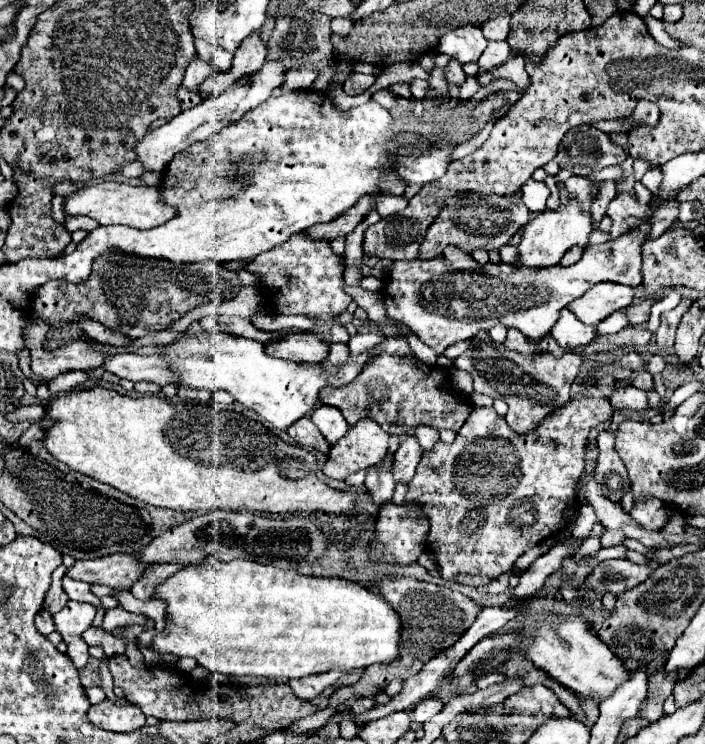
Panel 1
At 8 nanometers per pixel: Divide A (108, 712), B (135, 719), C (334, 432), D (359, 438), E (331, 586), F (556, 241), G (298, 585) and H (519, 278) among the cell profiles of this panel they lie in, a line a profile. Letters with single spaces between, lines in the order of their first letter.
A B
C
D
E G
F
H

